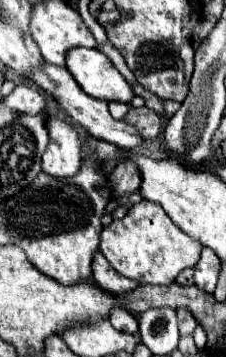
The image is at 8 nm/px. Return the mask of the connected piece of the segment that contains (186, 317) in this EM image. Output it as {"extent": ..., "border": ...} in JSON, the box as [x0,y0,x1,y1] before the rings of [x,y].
{"extent":[177,309,197,335],"border":[[[179,309],[177,317],[179,317],[179,333],[181,335],[191,335],[195,331],[195,327],[197,327],[197,319],[191,317],[191,311]]]}

